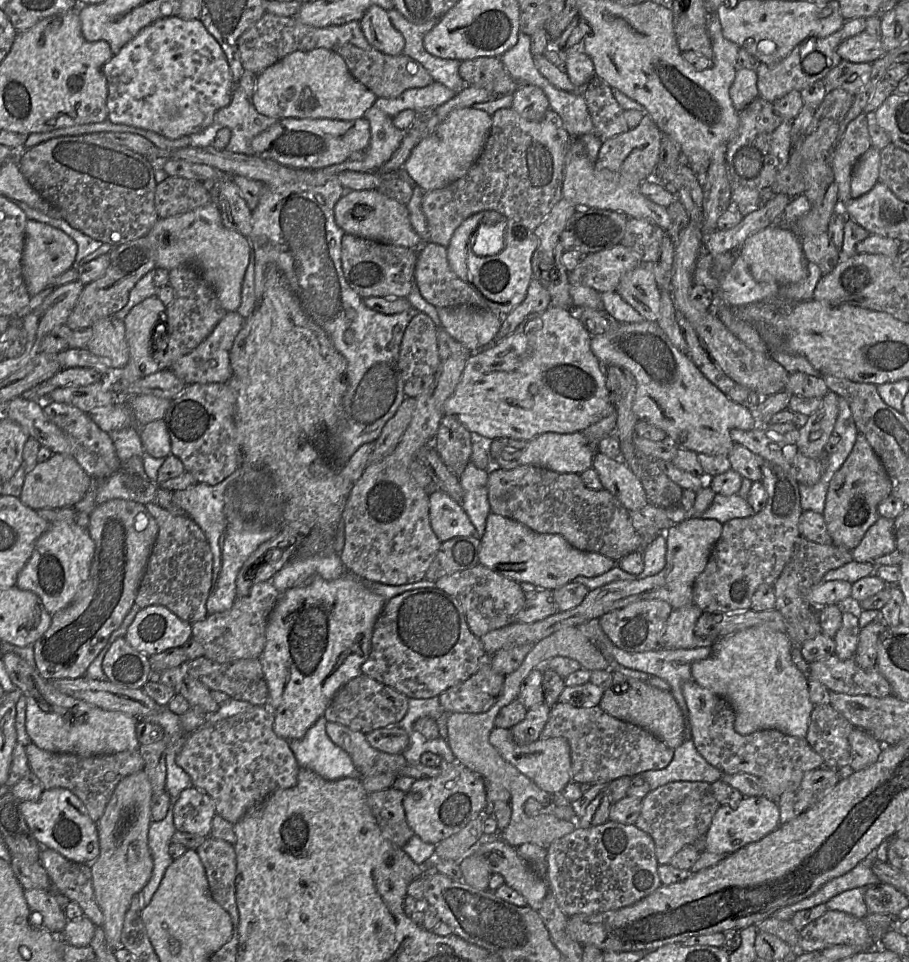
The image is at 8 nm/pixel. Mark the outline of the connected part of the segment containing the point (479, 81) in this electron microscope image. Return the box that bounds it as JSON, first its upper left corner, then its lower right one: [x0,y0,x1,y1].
[459,57,509,91]

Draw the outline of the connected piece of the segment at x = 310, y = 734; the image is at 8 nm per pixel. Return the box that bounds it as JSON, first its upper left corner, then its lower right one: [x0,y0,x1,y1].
[287,716,360,781]

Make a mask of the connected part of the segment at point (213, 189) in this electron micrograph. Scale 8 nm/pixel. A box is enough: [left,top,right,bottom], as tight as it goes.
[147,181,252,312]

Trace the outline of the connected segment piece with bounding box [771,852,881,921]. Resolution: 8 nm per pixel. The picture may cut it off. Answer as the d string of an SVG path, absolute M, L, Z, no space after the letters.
M872 852L871 855L849 872L830 880L811 896L775 911L771 916L791 921L796 912L810 909L819 904L826 904L829 899L846 890L869 887L881 883L872 871L874 862L875 852Z

